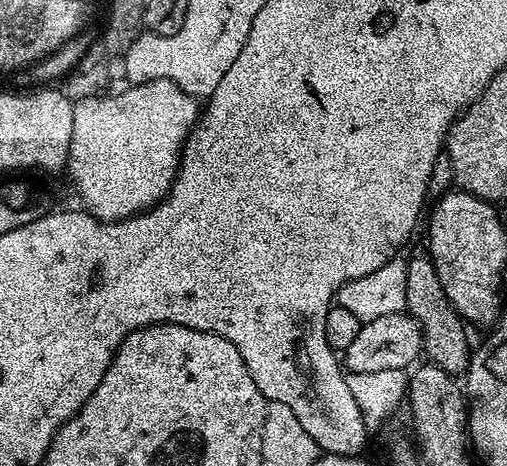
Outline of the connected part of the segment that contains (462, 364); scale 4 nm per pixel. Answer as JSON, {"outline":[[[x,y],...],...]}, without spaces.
{"outline":[[[421,254],[415,255],[413,259],[410,257],[405,263],[407,268],[405,310],[421,326],[421,348],[424,357],[432,365],[443,368],[443,372],[461,376],[469,366],[469,338],[465,335],[467,326],[457,314],[451,300],[447,300],[447,292],[443,292],[443,284],[439,284],[439,276],[432,258]]]}

